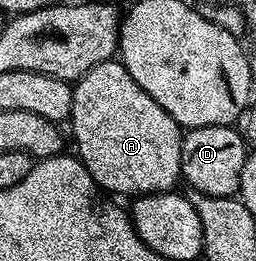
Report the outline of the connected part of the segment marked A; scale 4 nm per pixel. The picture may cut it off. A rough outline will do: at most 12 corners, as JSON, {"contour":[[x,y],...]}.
{"contour":[[101,62],[73,86],[76,157],[110,195],[163,194],[182,127]]}

